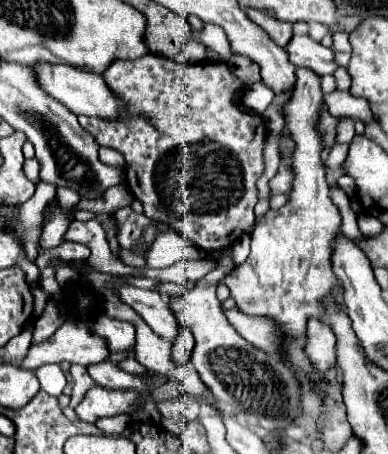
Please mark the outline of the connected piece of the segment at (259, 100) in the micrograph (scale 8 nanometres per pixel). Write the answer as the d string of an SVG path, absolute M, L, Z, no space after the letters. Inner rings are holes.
M255 82L245 86L241 96L241 103L248 110L256 114L263 114L275 98L275 92L265 82Z

